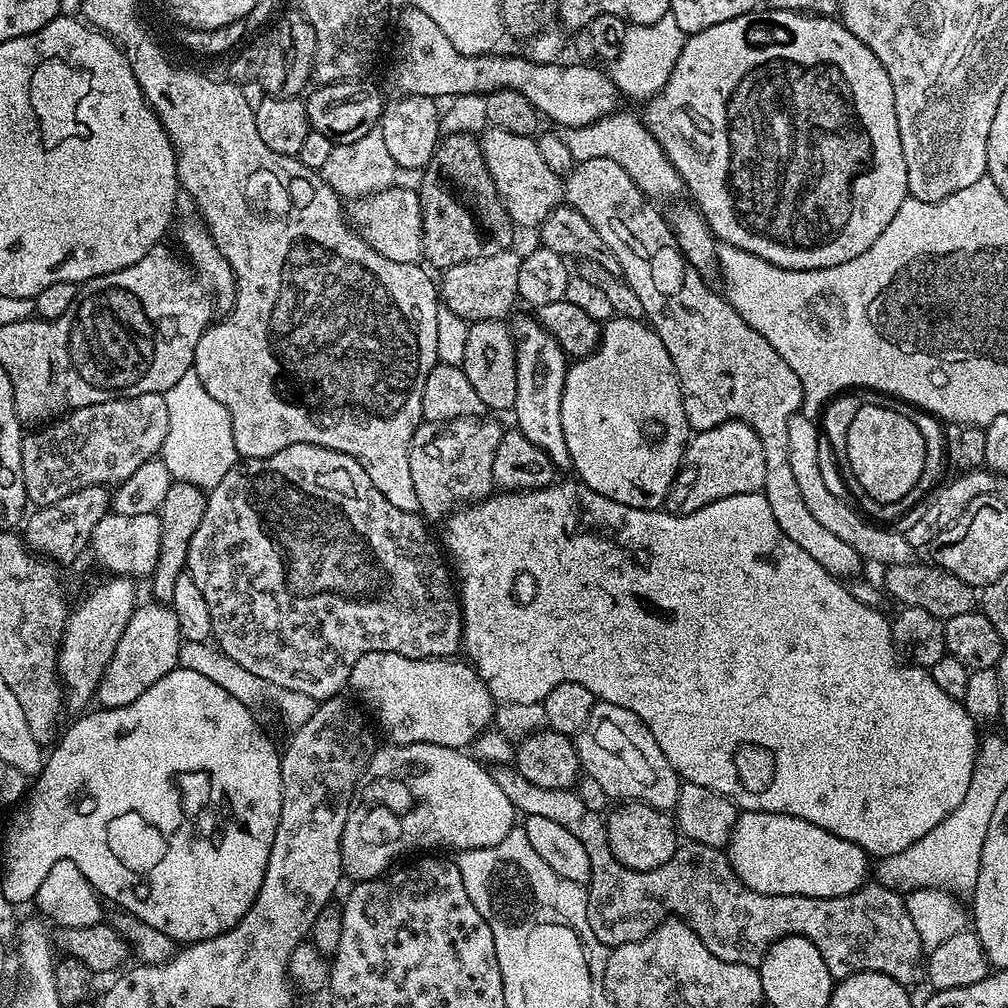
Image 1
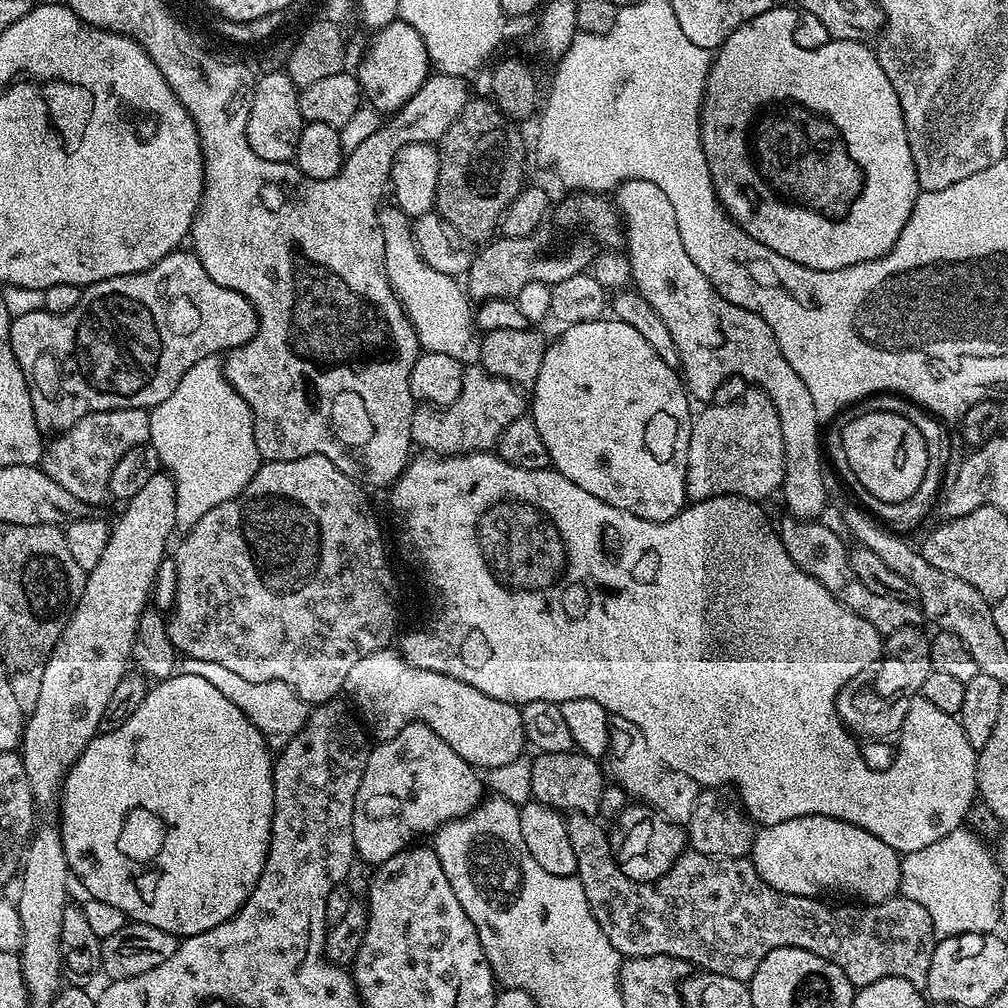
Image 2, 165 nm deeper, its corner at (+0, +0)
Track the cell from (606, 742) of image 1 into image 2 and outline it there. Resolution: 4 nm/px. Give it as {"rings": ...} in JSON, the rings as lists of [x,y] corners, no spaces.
{"rings":[[[617,716],[611,721],[610,733],[610,756],[613,760],[606,764],[607,775],[611,779],[613,776],[620,783],[621,790],[632,795],[633,801],[643,802],[663,812],[666,819],[673,820],[678,825],[687,825],[690,814],[694,814],[696,799],[702,790],[701,785],[696,784],[694,778],[668,768],[661,760],[657,760],[650,746],[646,746],[642,730],[638,730],[634,722]]]}

